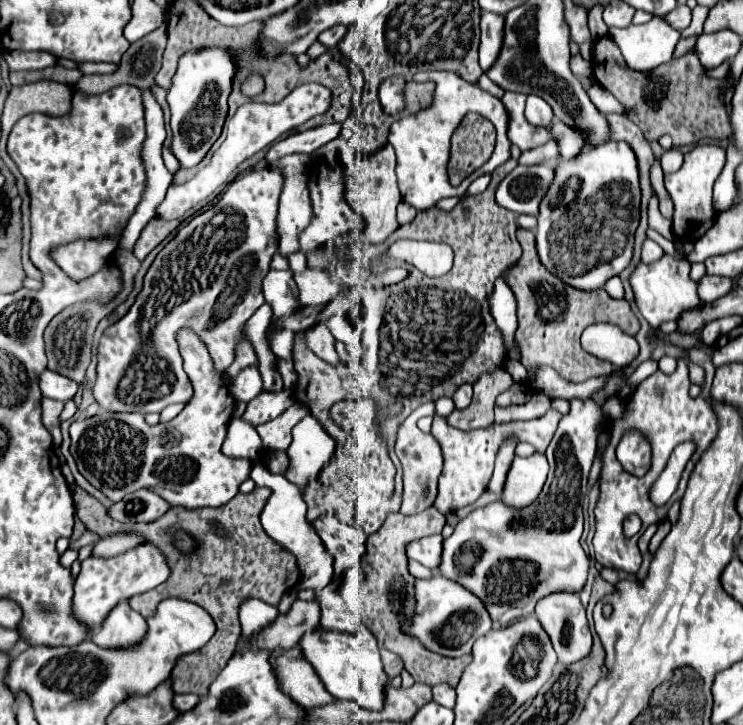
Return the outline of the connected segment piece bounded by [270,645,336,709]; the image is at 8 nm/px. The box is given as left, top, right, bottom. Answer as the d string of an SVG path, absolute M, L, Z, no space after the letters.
M298 645L292 647L290 651L284 651L284 655L278 659L270 657L270 663L278 675L282 691L290 695L304 709L314 709L336 701L326 691L324 683L318 679L318 673L314 671L314 667L306 663L306 657L302 657L302 651Z

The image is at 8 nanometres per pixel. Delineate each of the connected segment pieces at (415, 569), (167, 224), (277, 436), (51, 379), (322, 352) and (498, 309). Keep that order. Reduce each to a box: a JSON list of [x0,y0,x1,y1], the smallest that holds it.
[[409,559,432,579],[134,219,180,261],[258,402,308,451],[40,369,78,401],[306,329,338,363],[490,275,518,347]]

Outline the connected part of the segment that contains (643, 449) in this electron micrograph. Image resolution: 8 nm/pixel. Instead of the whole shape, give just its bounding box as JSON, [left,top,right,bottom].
[616,431,650,477]

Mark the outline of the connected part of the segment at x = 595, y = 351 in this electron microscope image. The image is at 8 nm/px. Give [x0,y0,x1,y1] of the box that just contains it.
[582,323,639,367]

